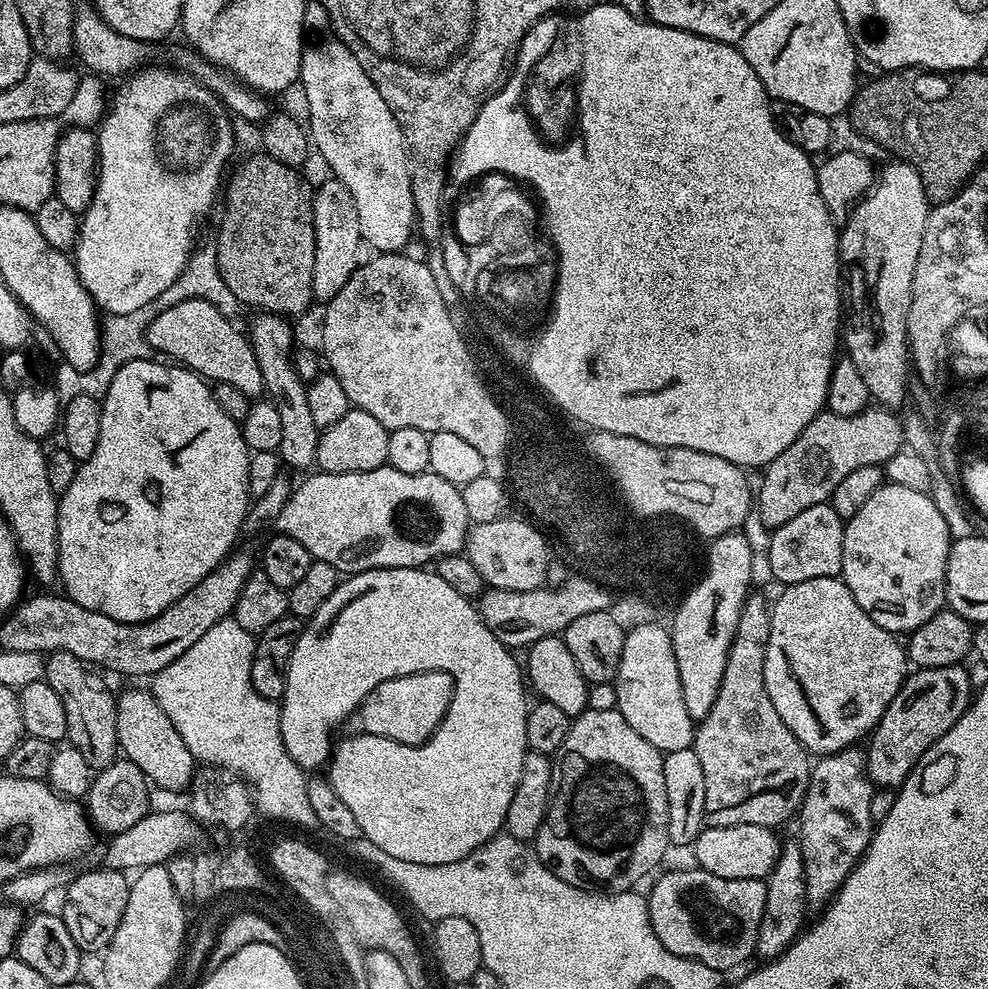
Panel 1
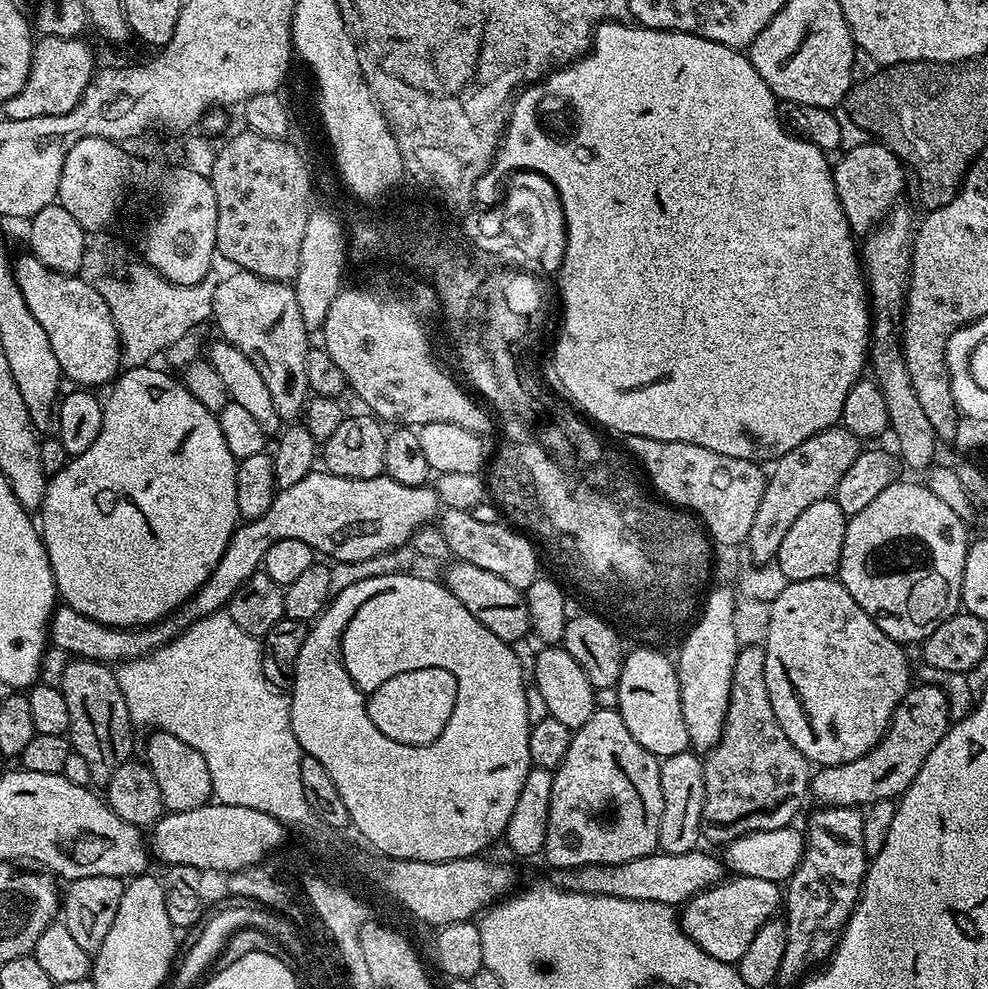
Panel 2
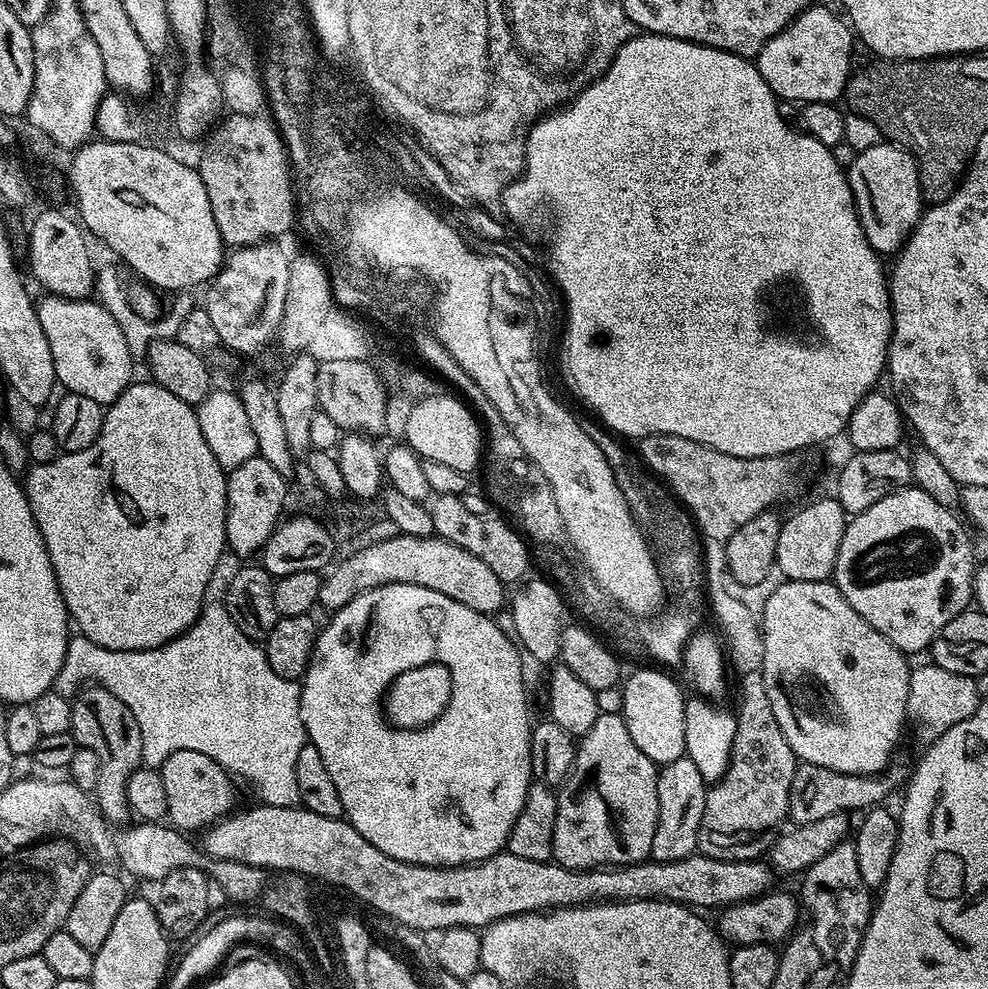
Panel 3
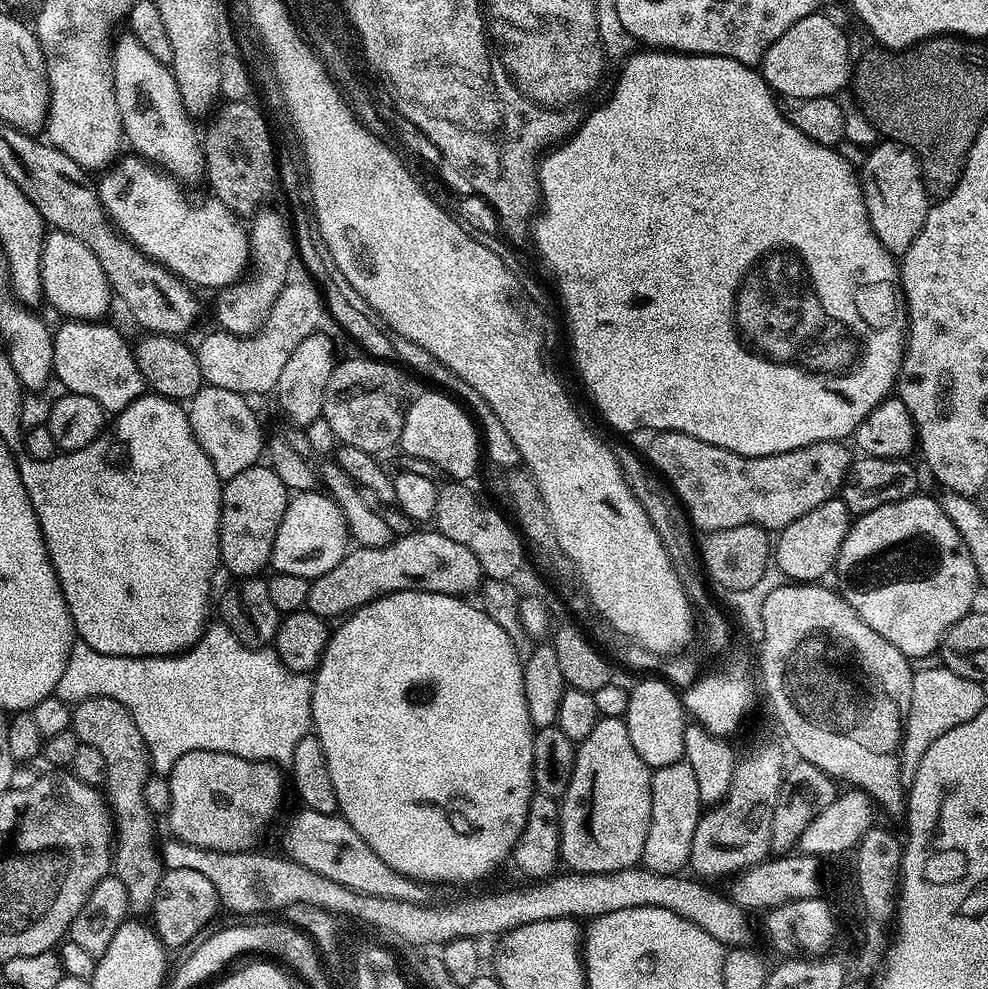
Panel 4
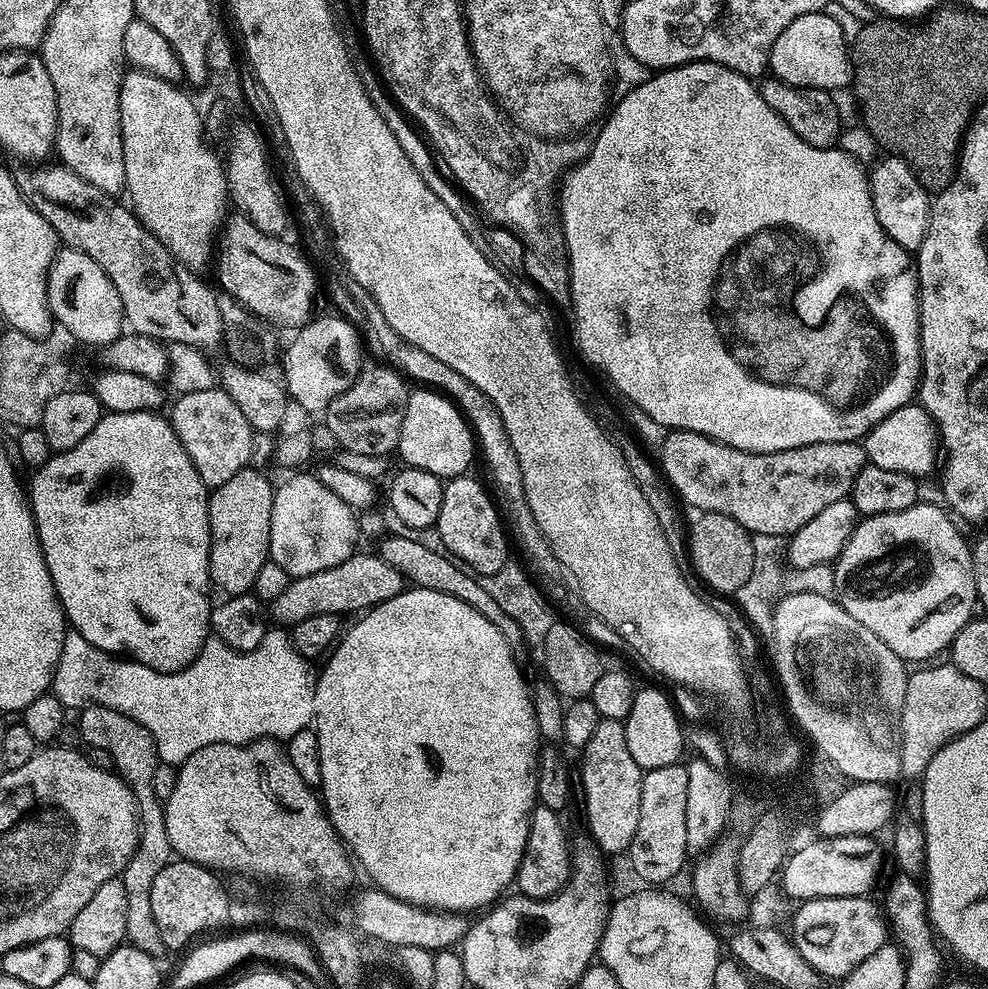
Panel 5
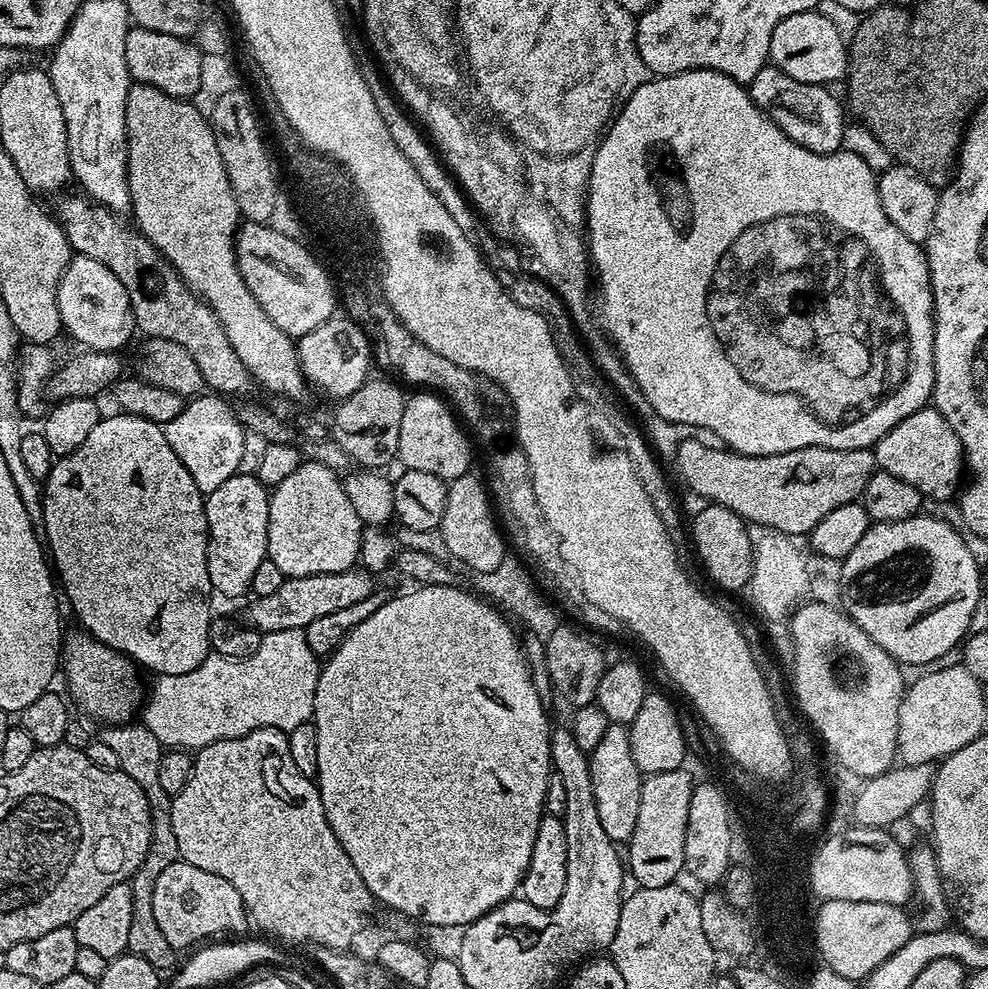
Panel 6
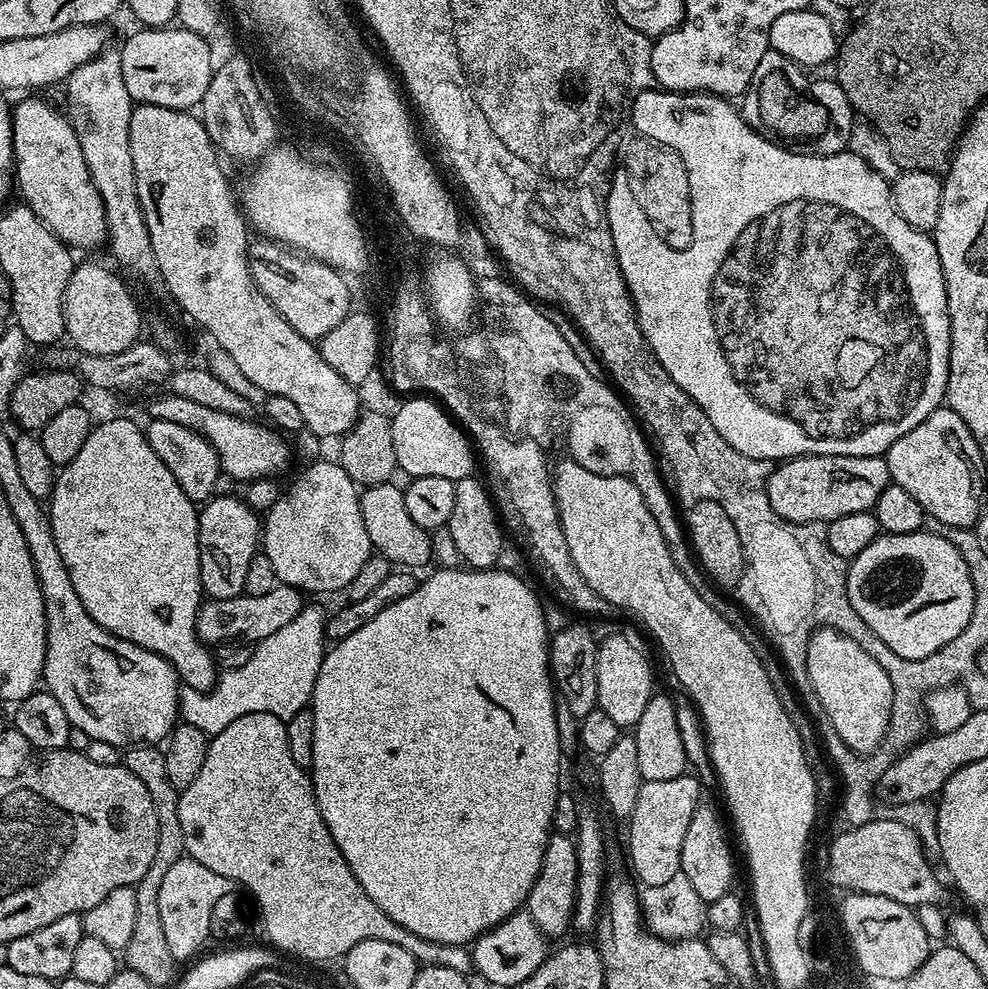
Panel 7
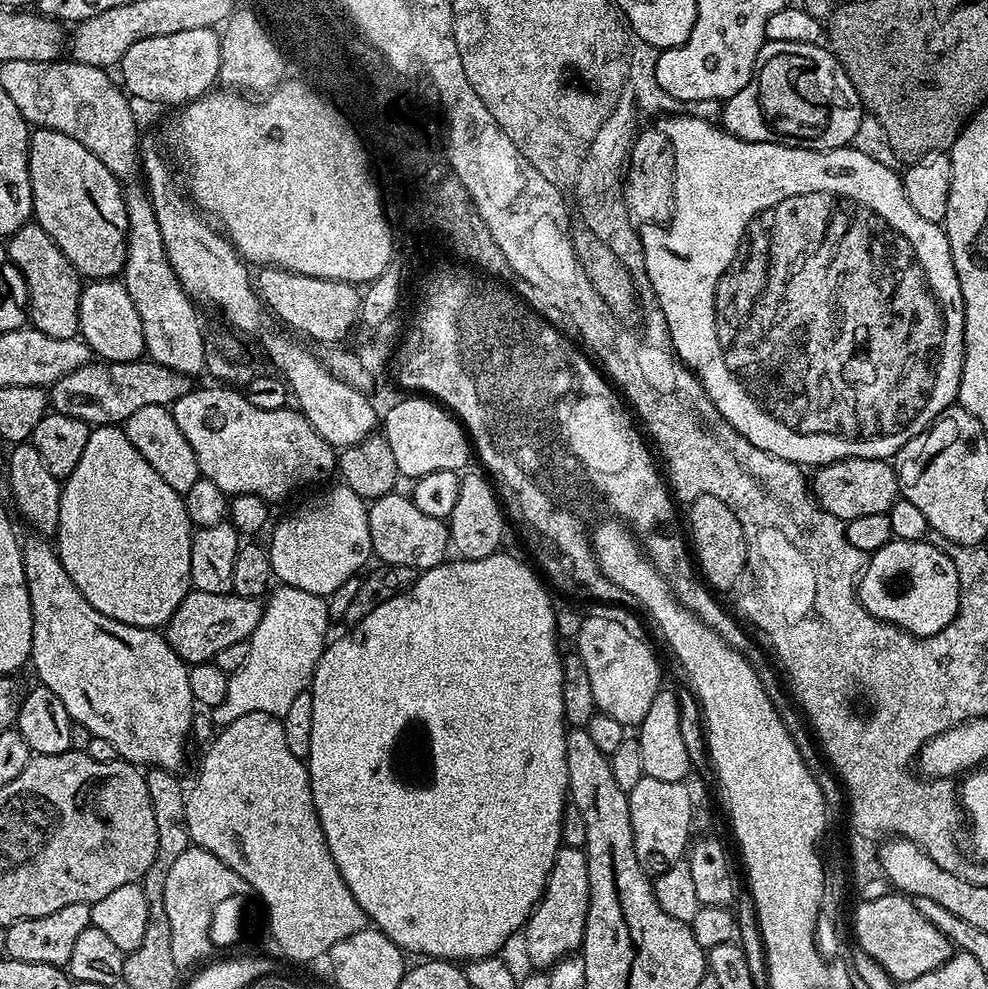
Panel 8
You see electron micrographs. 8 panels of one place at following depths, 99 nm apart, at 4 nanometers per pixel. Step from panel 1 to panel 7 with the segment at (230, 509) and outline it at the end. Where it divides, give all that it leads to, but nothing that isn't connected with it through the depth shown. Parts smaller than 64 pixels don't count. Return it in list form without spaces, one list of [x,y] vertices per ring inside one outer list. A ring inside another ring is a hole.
[[[108,420],[105,424],[97,423],[91,434],[82,445],[82,450],[68,464],[57,471],[56,484],[52,487],[50,497],[50,517],[52,521],[54,541],[70,574],[70,582],[74,582],[74,590],[78,598],[82,598],[82,606],[86,606],[86,614],[102,626],[102,630],[110,630],[118,638],[126,638],[126,642],[134,642],[151,652],[166,657],[174,666],[177,676],[186,678],[200,664],[200,658],[207,656],[206,647],[196,632],[196,616],[202,603],[200,586],[200,547],[198,546],[198,508],[178,486],[178,478],[166,470],[166,462],[154,454],[154,446],[150,446],[145,429],[139,428],[132,420]]]

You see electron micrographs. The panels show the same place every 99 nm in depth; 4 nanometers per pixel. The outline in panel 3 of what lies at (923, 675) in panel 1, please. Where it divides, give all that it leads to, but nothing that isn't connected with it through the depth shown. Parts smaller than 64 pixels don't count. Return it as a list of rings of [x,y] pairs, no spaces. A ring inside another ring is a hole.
[[[801,763],[794,770],[794,782],[790,782],[790,800],[788,802],[787,819],[793,825],[818,822],[818,818],[826,818],[835,812],[859,813],[883,805],[884,799],[903,785],[906,772],[895,766],[889,766],[874,776],[851,776],[830,770],[826,766],[814,766]],[[849,808],[849,809],[848,809]],[[860,808],[860,809],[859,809]],[[852,811],[852,812],[851,812]]]

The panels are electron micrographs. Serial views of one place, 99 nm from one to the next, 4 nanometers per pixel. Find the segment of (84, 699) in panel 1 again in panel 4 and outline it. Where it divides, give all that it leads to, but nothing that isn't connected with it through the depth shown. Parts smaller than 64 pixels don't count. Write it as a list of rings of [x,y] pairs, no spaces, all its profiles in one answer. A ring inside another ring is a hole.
[[[101,696],[83,700],[81,704],[72,708],[71,731],[75,732],[80,743],[96,747],[106,762],[106,782],[103,787],[106,789],[106,799],[114,821],[114,875],[120,879],[122,886],[126,886],[129,913],[136,918],[147,917],[152,911],[154,894],[158,894],[158,882],[164,876],[166,869],[158,840],[156,844],[156,821],[158,820],[144,797],[144,787],[150,777],[146,742],[138,726],[134,726],[134,718],[130,718],[126,706],[122,706],[122,702],[114,702],[114,698]]]

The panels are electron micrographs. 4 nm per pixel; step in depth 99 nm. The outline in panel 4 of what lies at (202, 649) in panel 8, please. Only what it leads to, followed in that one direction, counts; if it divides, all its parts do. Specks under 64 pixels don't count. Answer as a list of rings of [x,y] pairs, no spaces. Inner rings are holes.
[[[413,530],[404,536],[396,536],[385,548],[361,548],[353,547],[332,570],[326,571],[320,577],[313,579],[310,583],[310,594],[306,605],[307,611],[318,614],[325,618],[332,616],[347,617],[357,608],[373,604],[378,598],[389,596],[395,592],[433,592],[443,596],[467,597],[467,592],[474,593],[481,587],[482,573],[478,566],[478,558],[466,550],[454,538],[446,538],[446,534],[429,530],[419,532]]]

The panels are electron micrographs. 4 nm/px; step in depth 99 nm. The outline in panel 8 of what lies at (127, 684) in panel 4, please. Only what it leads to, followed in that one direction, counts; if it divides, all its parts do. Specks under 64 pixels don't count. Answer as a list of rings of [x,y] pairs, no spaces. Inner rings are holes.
[[[286,584],[273,587],[263,601],[260,621],[248,640],[250,654],[246,654],[246,662],[228,677],[226,698],[214,710],[215,723],[223,726],[242,714],[255,712],[283,718],[294,698],[312,683],[312,675],[329,639],[328,625],[325,597]]]

